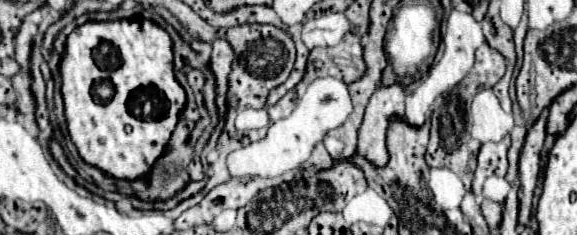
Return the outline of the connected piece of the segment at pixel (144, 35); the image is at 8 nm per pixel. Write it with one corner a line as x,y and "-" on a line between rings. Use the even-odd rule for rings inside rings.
150,19
86,21
66,37
66,49
58,67
68,133
80,157
116,179
132,181
146,177
164,153
178,115
186,105
186,93
172,71
170,35

